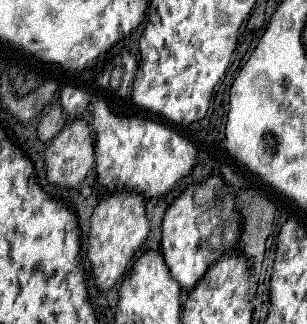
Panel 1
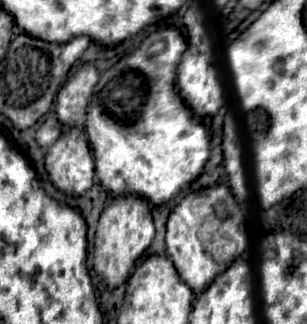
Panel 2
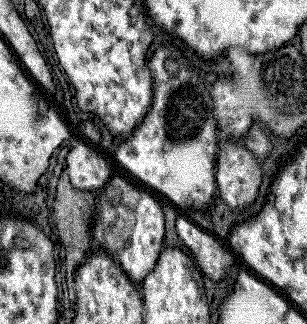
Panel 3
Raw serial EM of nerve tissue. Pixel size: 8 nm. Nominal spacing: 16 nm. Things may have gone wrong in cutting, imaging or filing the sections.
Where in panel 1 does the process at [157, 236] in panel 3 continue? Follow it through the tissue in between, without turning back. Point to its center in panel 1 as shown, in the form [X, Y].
[199, 228]

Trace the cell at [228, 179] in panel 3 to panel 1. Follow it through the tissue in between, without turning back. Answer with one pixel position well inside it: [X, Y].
[69, 153]

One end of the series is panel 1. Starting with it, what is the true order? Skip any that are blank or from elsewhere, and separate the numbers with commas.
1, 3, 2

